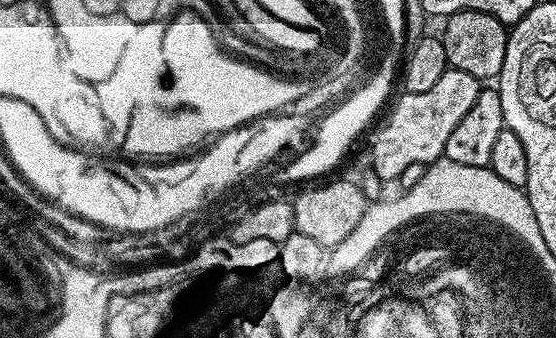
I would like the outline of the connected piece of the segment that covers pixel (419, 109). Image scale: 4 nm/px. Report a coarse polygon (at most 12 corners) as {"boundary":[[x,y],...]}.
{"boundary":[[447,68],[402,93],[374,132],[385,184],[442,157],[482,83]]}

